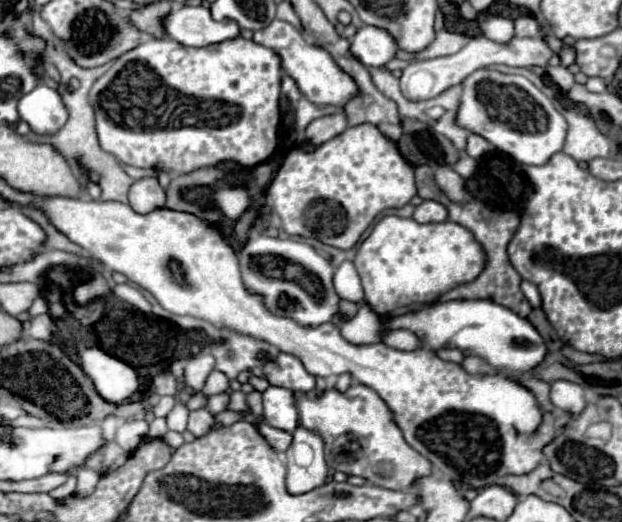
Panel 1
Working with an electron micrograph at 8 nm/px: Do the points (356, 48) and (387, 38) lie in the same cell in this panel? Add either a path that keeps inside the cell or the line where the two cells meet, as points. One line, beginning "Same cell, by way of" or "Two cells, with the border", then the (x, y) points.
Same cell, by way of (365, 34)

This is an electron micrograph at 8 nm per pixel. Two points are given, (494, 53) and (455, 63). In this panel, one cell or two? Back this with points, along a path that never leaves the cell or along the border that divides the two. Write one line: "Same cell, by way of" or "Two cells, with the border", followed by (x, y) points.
Same cell, by way of (474, 52)

